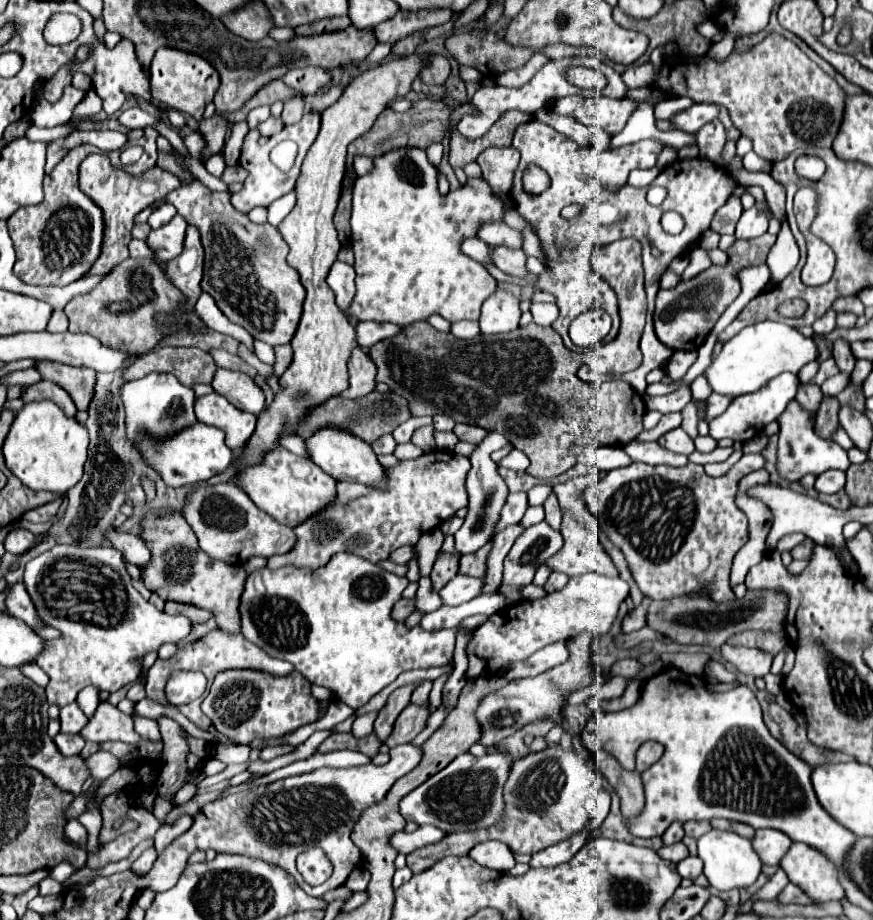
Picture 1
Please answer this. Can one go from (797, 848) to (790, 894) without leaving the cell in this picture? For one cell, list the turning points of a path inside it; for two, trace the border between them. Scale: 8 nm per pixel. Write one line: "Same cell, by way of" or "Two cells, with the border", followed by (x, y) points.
Two cells, with the border (789, 882), (800, 887), (808, 897), (813, 899), (813, 902)

